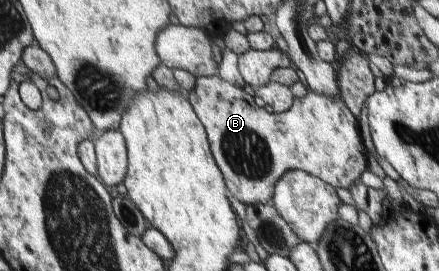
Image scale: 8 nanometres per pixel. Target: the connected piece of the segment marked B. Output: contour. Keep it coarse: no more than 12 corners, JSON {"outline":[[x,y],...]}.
{"outline":[[198,76],[188,98],[229,191],[272,204],[288,171],[348,190],[358,118],[308,90],[270,113]]}

